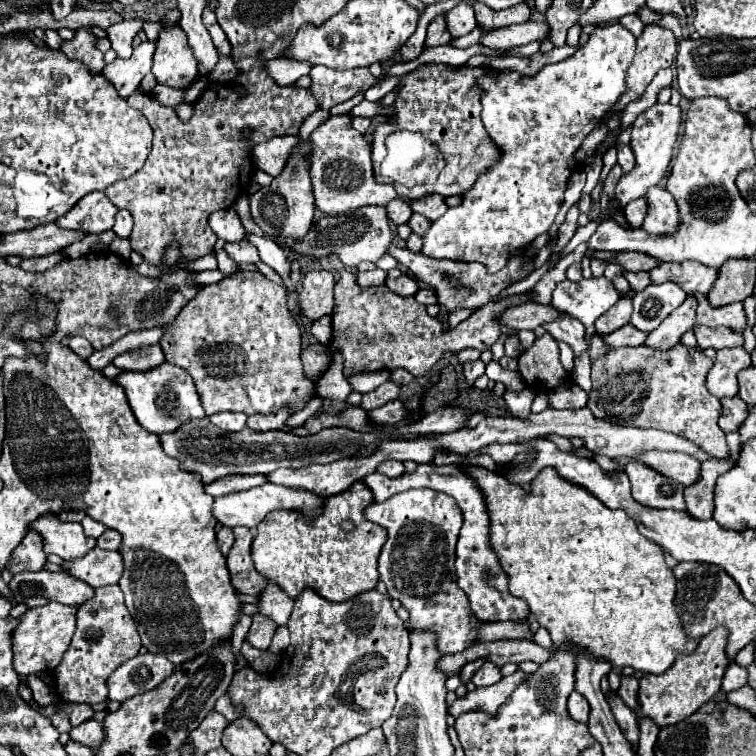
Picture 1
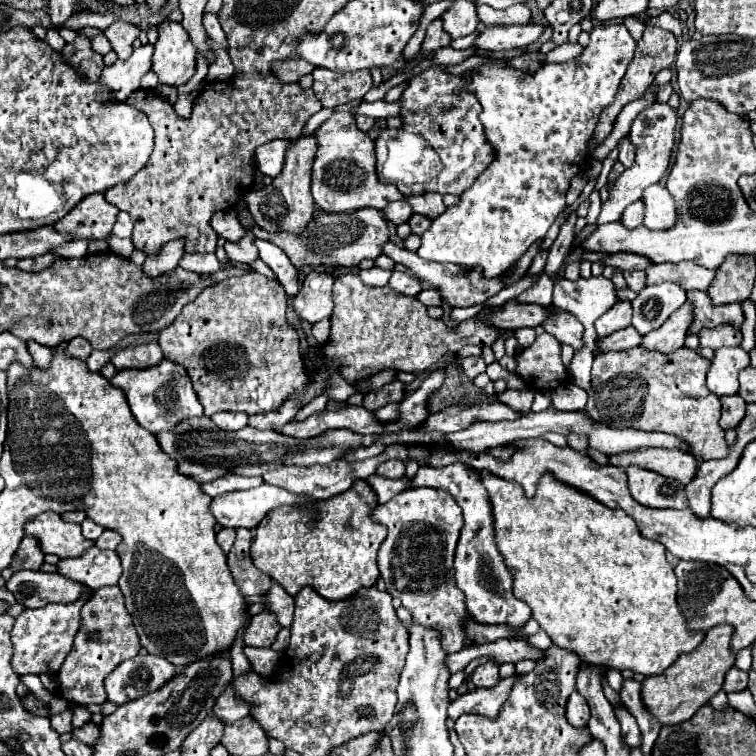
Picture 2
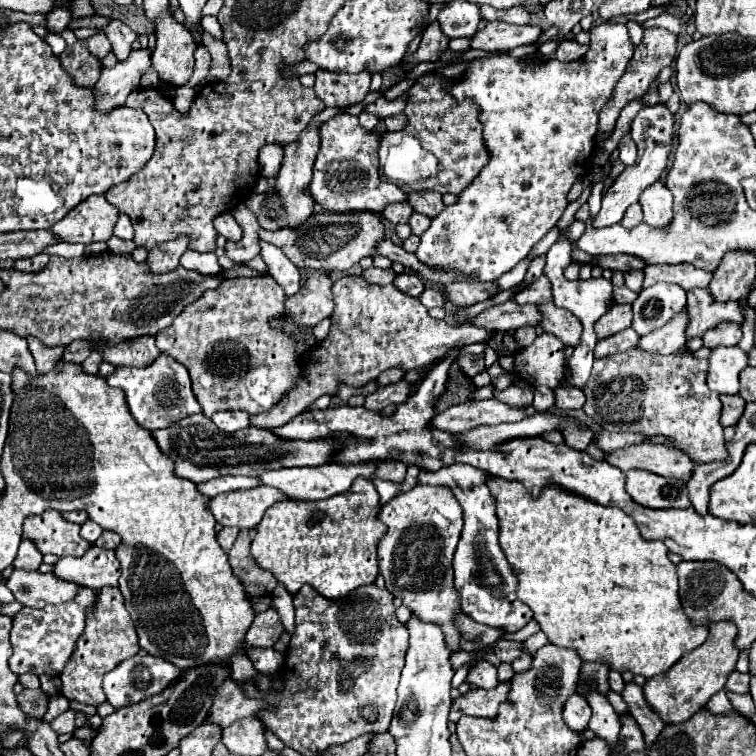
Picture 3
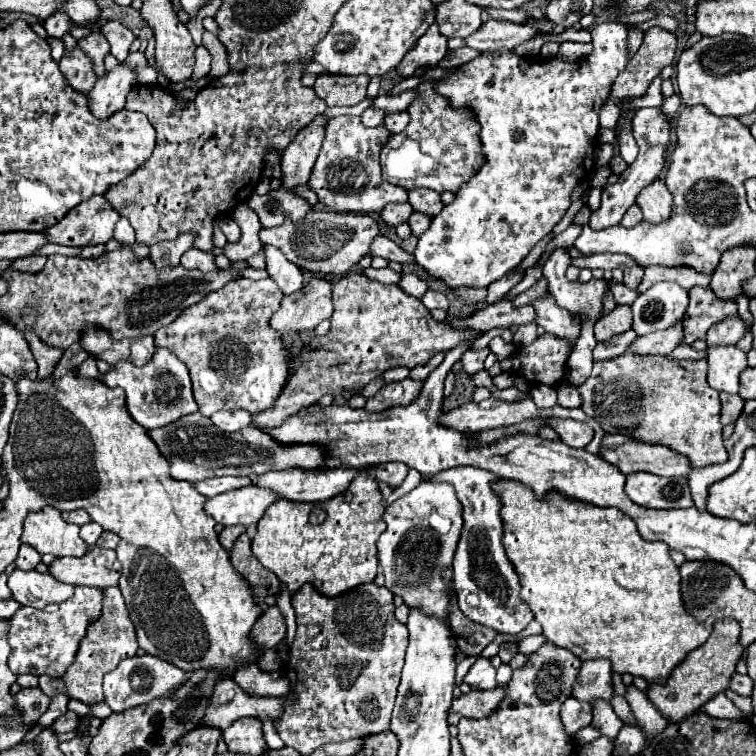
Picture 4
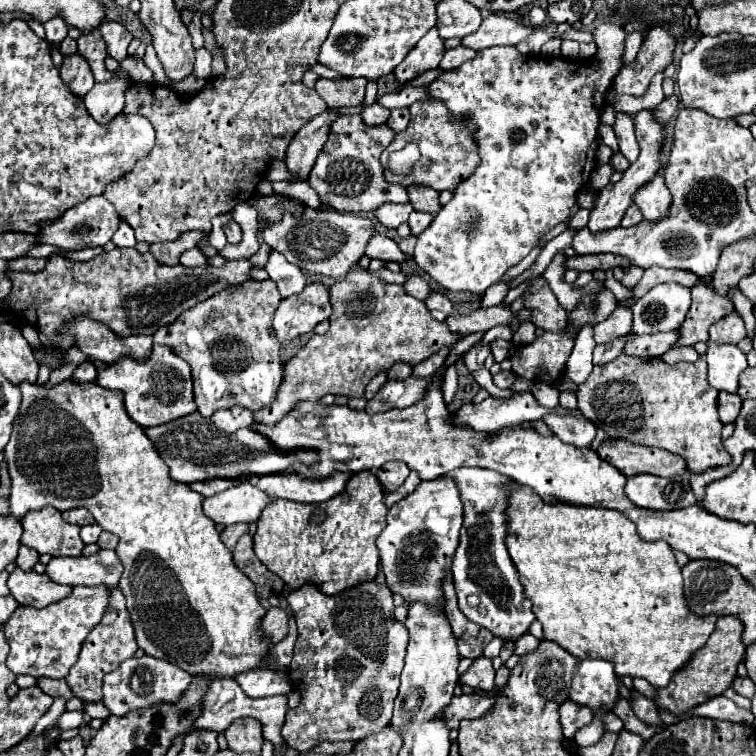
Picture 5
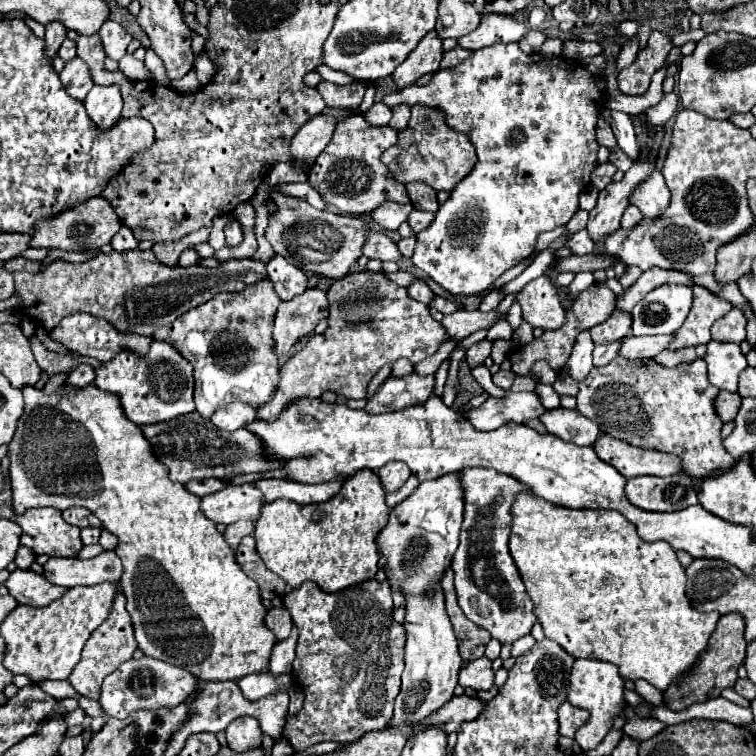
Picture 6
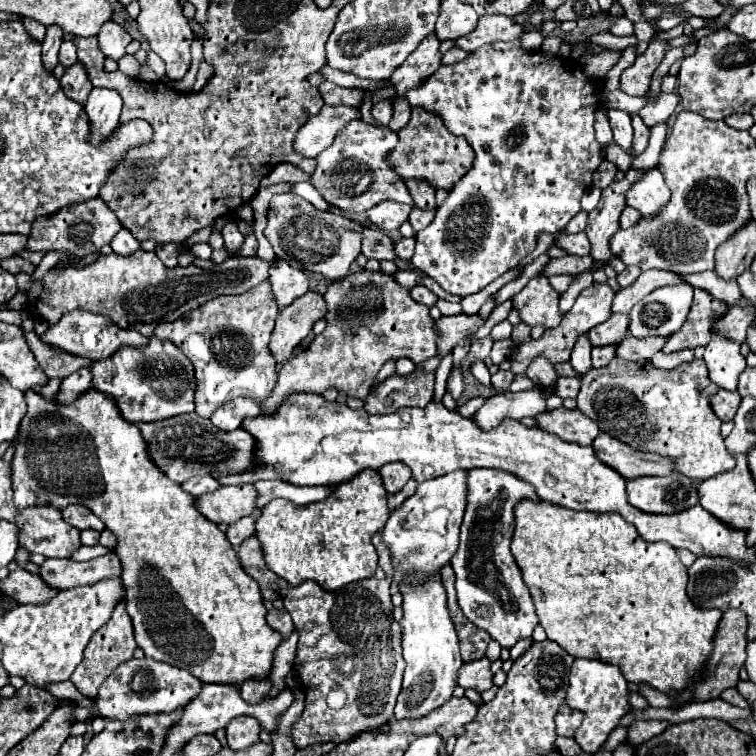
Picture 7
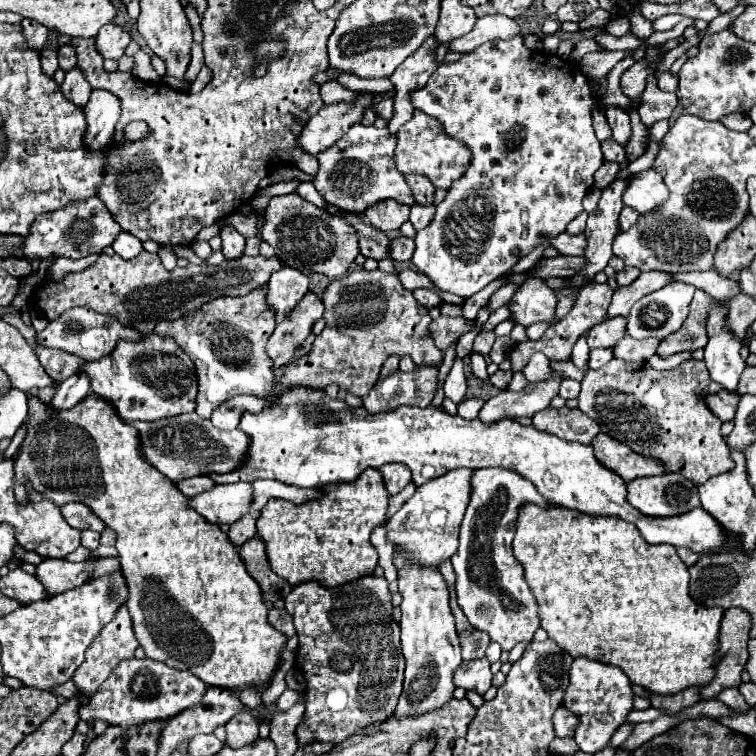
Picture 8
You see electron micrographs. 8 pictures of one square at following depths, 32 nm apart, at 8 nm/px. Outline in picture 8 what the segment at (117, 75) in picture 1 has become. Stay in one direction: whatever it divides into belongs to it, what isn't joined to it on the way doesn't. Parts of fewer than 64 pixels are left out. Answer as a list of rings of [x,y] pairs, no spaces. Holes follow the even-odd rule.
[[[92,90],[88,104],[84,106],[88,130],[86,130],[86,146],[92,150],[102,150],[108,146],[114,128],[120,118],[120,102],[116,94],[108,90]]]

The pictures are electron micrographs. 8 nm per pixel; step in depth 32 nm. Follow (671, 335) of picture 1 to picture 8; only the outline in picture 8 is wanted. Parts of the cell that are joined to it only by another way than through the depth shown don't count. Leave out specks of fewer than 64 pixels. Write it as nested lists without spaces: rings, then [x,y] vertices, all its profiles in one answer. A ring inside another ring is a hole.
[[[624,336],[616,346],[614,346],[614,356],[628,360],[628,362],[646,362],[650,356],[656,354],[658,350],[658,338],[644,338],[644,340],[634,340],[630,336]]]

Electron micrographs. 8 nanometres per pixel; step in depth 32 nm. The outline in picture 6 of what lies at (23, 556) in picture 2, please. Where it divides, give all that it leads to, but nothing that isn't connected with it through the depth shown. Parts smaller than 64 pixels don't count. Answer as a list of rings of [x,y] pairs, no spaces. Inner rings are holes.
[[[20,546],[14,562],[16,562],[16,566],[18,566],[18,568],[24,568],[24,570],[28,570],[28,568],[34,564],[34,560],[36,560],[36,554],[34,554],[32,550],[28,550],[28,548]]]

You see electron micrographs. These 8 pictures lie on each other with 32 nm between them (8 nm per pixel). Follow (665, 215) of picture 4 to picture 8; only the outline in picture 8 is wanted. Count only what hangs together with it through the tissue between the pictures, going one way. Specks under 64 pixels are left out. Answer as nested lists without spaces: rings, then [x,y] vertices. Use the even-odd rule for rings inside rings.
[[[644,170],[630,180],[626,192],[624,192],[624,204],[638,210],[640,214],[654,212],[664,200],[668,198],[666,184],[662,180],[662,174],[656,170]]]

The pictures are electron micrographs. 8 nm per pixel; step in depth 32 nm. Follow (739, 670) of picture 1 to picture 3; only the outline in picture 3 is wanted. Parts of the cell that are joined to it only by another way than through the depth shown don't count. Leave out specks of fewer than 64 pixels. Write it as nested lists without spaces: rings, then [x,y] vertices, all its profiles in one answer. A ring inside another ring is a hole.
[[[734,670],[730,676],[728,676],[728,682],[726,682],[726,692],[748,692],[748,682],[750,682],[750,674],[742,674],[738,670]]]

